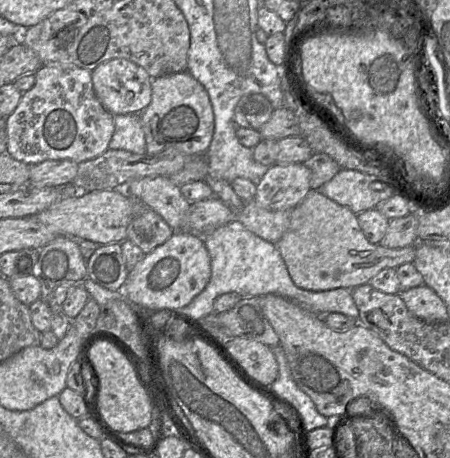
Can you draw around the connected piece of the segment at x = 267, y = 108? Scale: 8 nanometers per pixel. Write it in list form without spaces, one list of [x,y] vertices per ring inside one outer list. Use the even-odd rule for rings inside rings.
[[[262,94],[243,96],[234,110],[237,127],[259,130],[271,117],[274,108]]]

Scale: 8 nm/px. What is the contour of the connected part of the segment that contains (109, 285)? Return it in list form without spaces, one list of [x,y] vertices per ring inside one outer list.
[[[121,243],[100,245],[87,260],[87,277],[111,291],[122,290],[128,277]]]

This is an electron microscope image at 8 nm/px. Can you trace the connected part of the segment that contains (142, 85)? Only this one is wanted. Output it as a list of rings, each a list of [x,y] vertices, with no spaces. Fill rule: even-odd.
[[[110,59],[91,71],[91,77],[96,97],[112,115],[141,113],[151,102],[152,78],[144,68],[130,60]]]

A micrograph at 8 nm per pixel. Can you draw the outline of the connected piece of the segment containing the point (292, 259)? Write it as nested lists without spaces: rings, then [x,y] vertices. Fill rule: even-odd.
[[[311,189],[301,202],[291,210],[288,229],[276,245],[293,282],[299,288],[310,291],[355,288],[368,283],[381,270],[396,269],[404,263],[413,263],[415,258],[415,245],[403,248],[387,248],[379,243],[370,243],[359,226],[357,215],[317,189]]]

